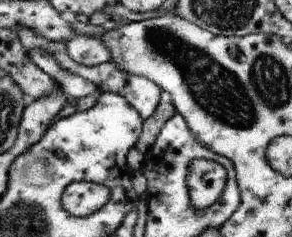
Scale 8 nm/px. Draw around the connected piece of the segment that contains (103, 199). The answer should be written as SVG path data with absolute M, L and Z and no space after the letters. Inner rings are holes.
M74 182L66 187L61 199L62 207L76 219L81 219L110 203L110 189L92 182Z

